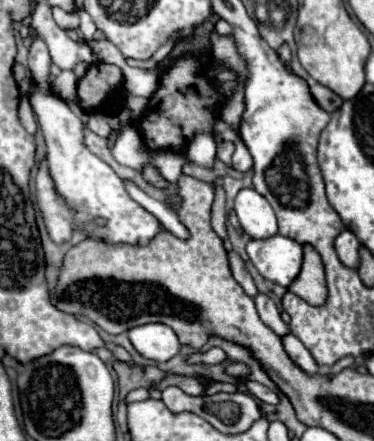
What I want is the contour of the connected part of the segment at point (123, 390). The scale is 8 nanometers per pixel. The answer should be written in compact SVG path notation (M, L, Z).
M116 361L114 363L114 369L118 373L118 385L120 385L120 401L132 391L132 389L138 389L138 387L152 387L156 385L164 375L166 371L158 369L156 365L148 365L148 367L128 367L126 363L120 363Z

